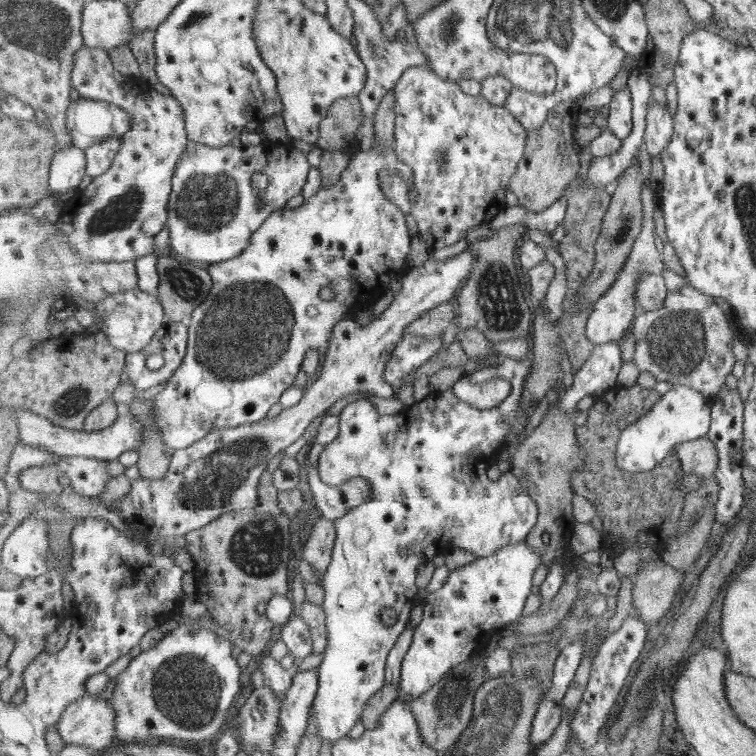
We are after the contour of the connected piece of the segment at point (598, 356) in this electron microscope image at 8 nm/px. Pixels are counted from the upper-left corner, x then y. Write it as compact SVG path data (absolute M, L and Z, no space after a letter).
M613 341L594 347L589 360L578 371L574 371L572 385L564 390L564 394L560 398L560 408L562 410L573 413L575 406L579 404L579 400L583 400L583 396L596 395L599 392L616 388L618 376L623 366L620 344L621 341Z

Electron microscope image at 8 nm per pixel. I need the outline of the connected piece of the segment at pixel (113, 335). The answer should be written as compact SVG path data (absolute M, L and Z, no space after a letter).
M139 288L111 295L95 305L98 320L102 322L101 330L106 334L109 344L126 353L136 353L145 349L168 322L157 294L150 294Z

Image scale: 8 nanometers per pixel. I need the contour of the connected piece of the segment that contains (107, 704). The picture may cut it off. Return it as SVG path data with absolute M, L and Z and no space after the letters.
M86 693L84 697L77 698L62 714L57 727L66 744L105 750L105 748L111 748L113 738L116 737L116 710L109 700L99 700L96 695Z

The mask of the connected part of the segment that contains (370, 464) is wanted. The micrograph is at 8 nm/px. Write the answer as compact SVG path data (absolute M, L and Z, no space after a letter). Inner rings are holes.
M530 346L526 347L526 359L514 360L513 358L504 358L501 364L497 366L485 367L475 371L470 375L470 381L473 384L481 384L489 382L493 378L502 378L508 380L512 385L510 395L501 402L499 406L494 406L490 409L481 410L474 404L468 403L463 399L459 399L453 389L442 392L430 392L422 401L415 402L408 408L405 408L397 415L382 415L381 411L375 406L374 402L369 398L367 392L360 400L353 401L347 404L340 412L340 433L335 441L331 444L325 445L319 456L318 469L321 475L322 482L333 488L343 486L347 480L353 480L360 476L366 479L372 489L372 499L366 503L361 504L349 510L349 513L337 521L335 521L337 530L337 543L334 547L333 562L328 568L328 571L322 578L322 586L325 590L325 597L323 602L324 611L327 616L327 629L329 630L329 641L326 651L323 653L323 659L319 665L320 687L314 702L314 717L316 718L316 725L318 726L318 735L330 742L331 746L339 742L341 738L345 738L356 726L358 721L362 720L367 701L375 694L381 693L385 688L387 680L385 680L385 664L387 664L387 656L391 652L391 648L399 647L400 638L406 633L407 625L411 620L411 608L421 602L419 592L417 592L417 575L421 564L430 562L433 557L446 555L447 552L457 548L464 551L470 551L477 557L491 557L499 551L499 549L514 544L521 543L523 540L528 540L530 532L538 524L540 511L537 502L526 493L525 488L521 482L510 470L502 470L502 473L496 482L487 478L487 468L491 462L496 462L497 456L501 454L504 448L504 442L507 441L508 434L516 429L518 425L518 418L524 416L524 412L535 408L538 402L534 398L526 396L526 380L532 371L533 351ZM385 608L392 608L397 616L395 624L387 626L381 620L381 612Z

